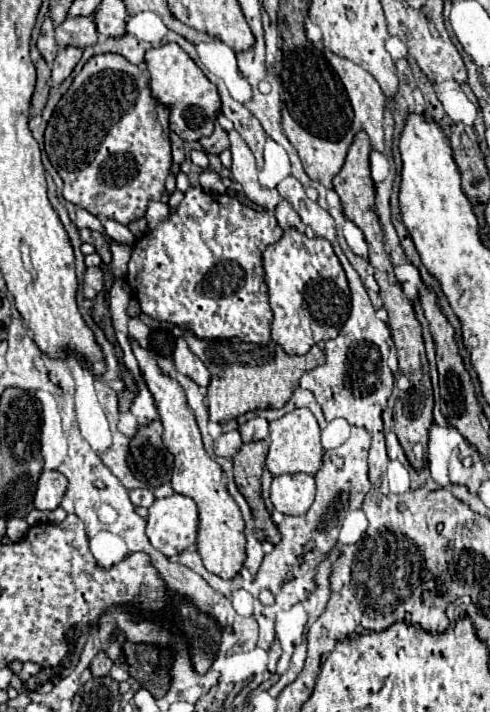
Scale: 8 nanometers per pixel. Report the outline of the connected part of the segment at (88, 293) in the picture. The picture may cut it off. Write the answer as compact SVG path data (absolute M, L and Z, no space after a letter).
M91 267L85 271L85 281L83 281L83 293L87 299L93 299L103 287L103 281L101 281L101 271L99 267Z

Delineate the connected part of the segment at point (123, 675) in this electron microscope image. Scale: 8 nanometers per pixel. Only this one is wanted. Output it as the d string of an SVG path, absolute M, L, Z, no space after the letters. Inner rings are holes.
M125 661L115 663L109 675L111 675L115 681L119 681L119 683L121 683L121 681L127 681L127 679L129 679L129 667L127 667L127 663L125 663Z

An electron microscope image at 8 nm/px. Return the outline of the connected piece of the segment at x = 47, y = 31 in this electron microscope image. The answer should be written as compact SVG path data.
M45 17L43 25L41 25L41 35L37 39L37 49L43 55L43 59L47 61L47 65L53 63L53 59L57 57L57 43L55 43L55 29L51 25L51 19Z

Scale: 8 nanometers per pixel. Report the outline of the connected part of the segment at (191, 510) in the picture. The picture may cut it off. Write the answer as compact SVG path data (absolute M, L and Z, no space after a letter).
M175 493L165 499L155 499L149 507L147 537L155 549L173 559L195 543L197 523L195 501Z

